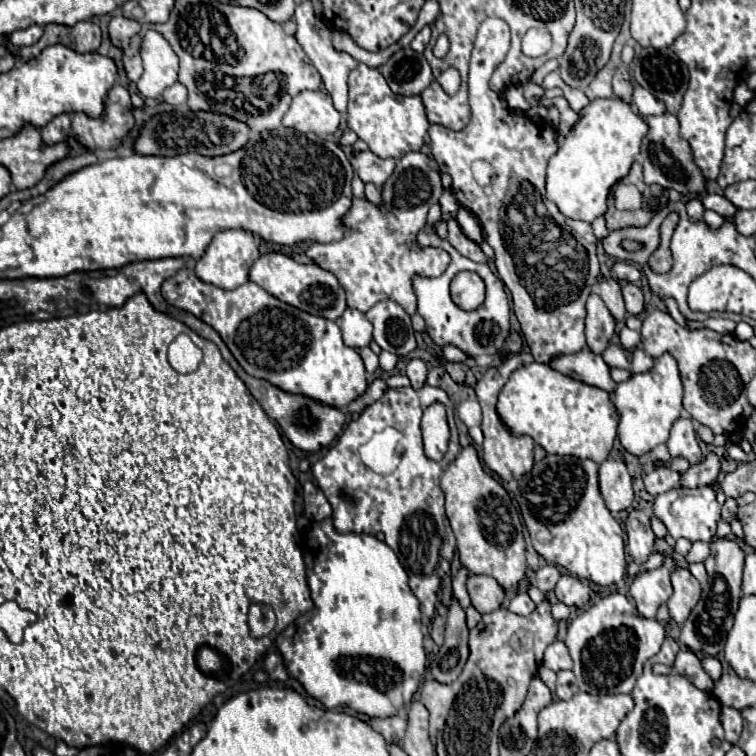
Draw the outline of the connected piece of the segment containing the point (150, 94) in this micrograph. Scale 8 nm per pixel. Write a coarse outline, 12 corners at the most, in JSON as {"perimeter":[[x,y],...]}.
{"perimeter":[[156,30],[144,34],[144,74],[146,98],[160,98],[178,80],[178,56]]}

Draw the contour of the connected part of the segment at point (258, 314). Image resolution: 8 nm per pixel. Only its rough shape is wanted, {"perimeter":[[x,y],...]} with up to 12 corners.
{"perimeter":[[182,268],[168,304],[250,376],[344,410],[368,386],[336,322]]}

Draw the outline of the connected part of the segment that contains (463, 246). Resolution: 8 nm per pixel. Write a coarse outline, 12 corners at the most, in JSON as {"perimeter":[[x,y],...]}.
{"perimeter":[[448,220],[448,242],[462,256],[486,262],[476,242],[462,234],[458,222]]}

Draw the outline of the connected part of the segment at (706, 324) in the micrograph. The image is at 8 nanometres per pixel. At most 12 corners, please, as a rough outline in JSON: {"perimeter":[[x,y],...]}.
{"perimeter":[[726,318],[686,320],[690,330],[708,328],[732,334],[736,322]]}

